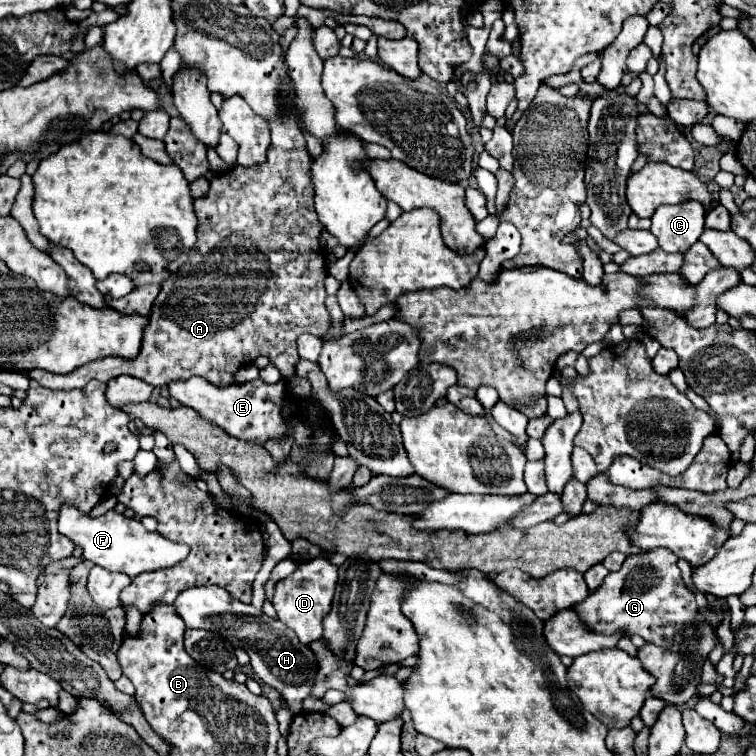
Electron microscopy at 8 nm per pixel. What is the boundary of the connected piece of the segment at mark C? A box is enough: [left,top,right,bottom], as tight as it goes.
[650,201,706,253]

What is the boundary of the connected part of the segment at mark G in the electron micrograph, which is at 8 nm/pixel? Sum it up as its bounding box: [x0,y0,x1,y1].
[572,549,698,649]

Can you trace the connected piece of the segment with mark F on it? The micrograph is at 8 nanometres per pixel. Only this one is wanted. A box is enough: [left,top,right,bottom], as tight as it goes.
[58,505,188,577]

